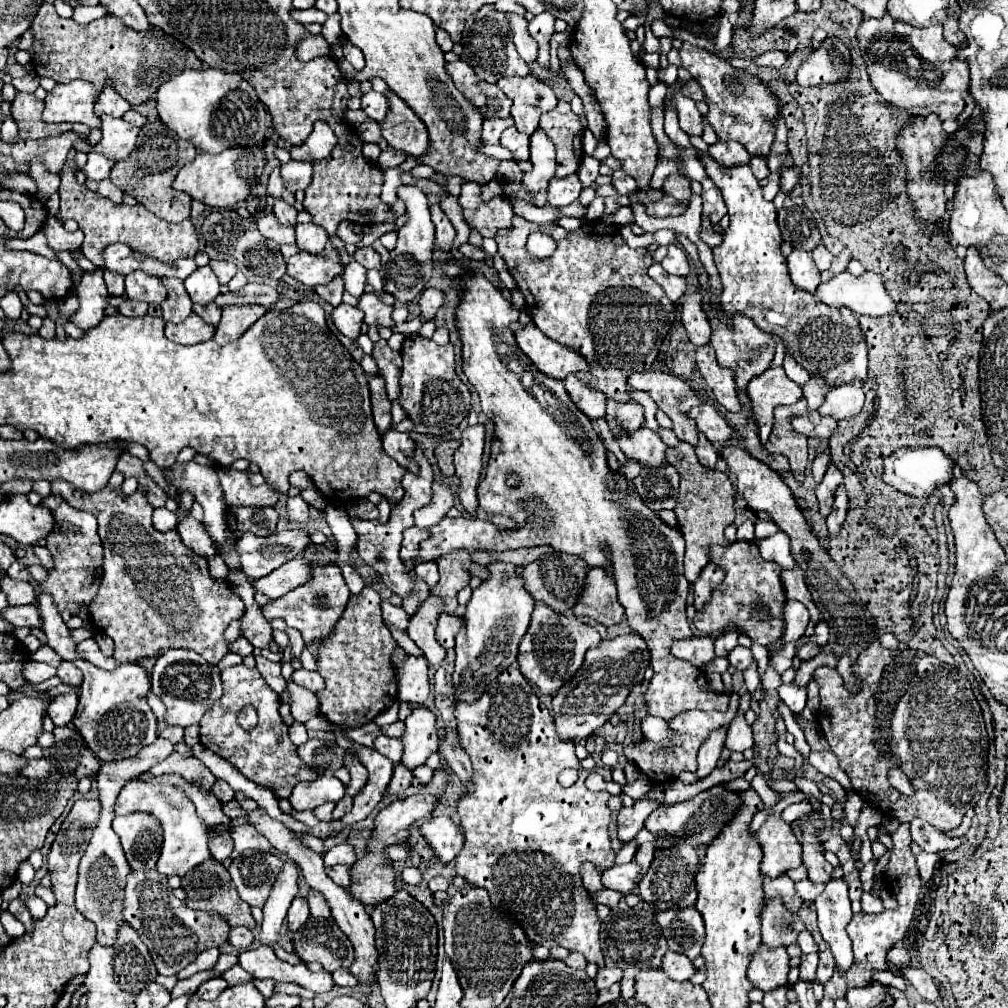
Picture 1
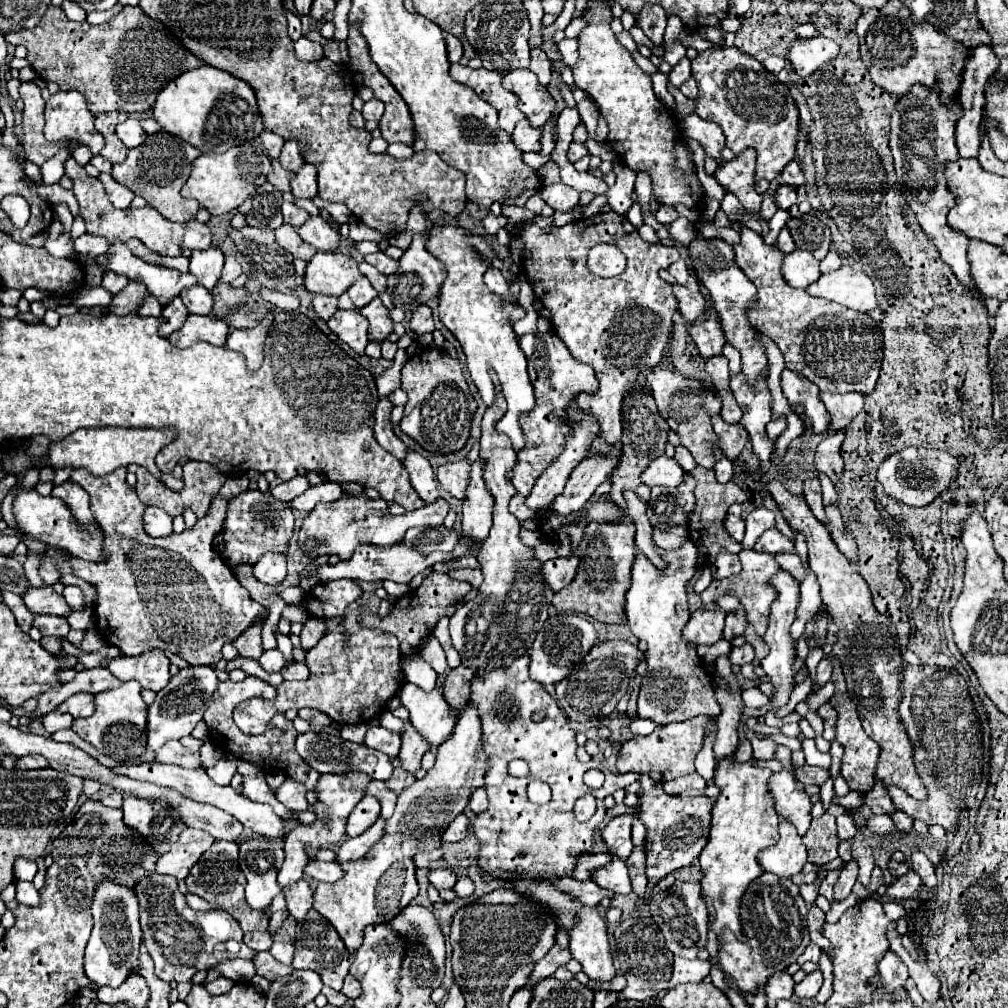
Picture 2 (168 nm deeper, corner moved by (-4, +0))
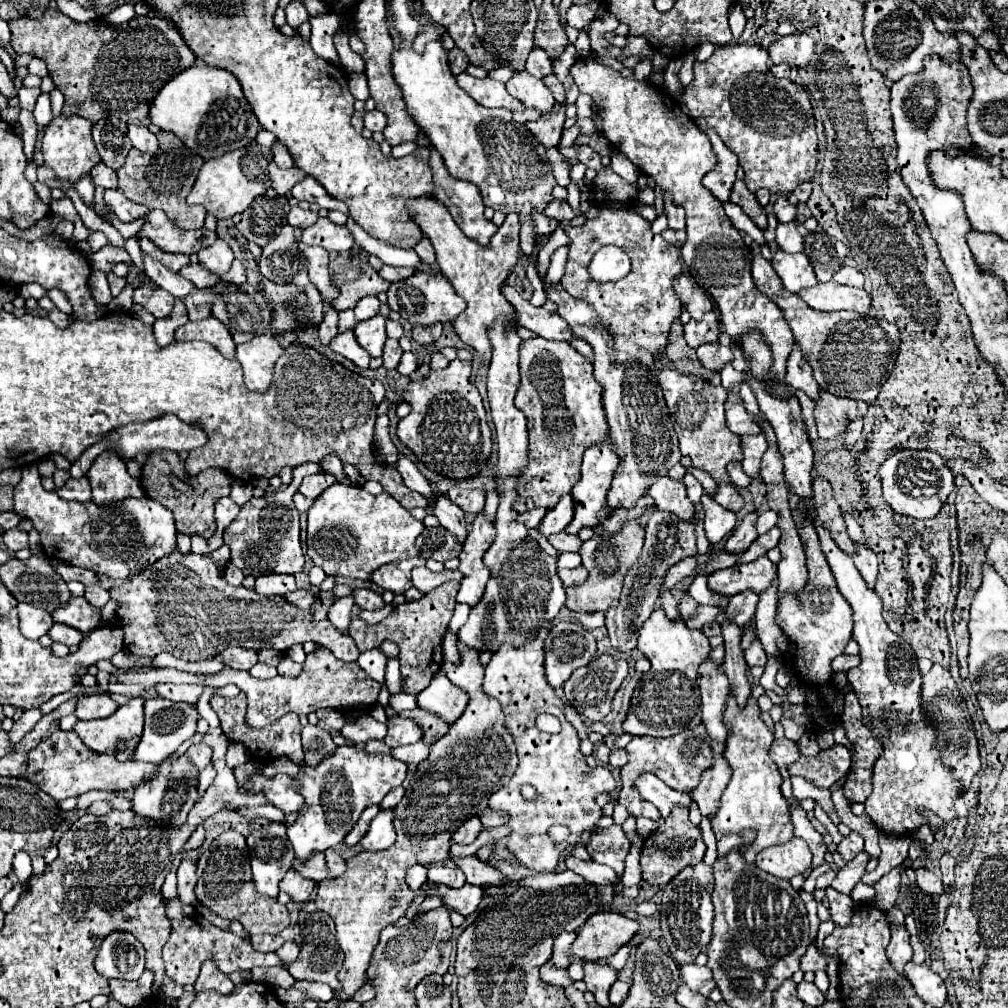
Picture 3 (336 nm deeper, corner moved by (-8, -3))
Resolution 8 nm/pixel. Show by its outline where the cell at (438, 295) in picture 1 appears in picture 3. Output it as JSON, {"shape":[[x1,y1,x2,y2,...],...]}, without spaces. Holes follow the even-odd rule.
{"shape":[[434,323,434,327,412,327,412,341,420,345,428,345,438,341,442,335,442,323]]}

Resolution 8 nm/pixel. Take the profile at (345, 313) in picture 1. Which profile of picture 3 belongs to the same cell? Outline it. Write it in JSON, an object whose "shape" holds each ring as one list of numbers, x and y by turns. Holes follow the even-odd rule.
{"shape":[[354,329,342,331,338,333,332,341,330,341,330,349,344,355,346,359,350,359,352,363,356,363,358,367,366,369,370,363,370,355,366,355,366,349,354,339]]}

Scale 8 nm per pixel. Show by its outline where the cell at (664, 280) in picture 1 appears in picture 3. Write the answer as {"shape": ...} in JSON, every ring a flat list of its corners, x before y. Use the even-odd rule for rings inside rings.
{"shape":[[708,311,704,315,704,319,700,319,700,321,690,319,684,325,684,337,686,337,686,343,690,347,698,347,702,343,718,341,718,317,716,317,716,313]]}

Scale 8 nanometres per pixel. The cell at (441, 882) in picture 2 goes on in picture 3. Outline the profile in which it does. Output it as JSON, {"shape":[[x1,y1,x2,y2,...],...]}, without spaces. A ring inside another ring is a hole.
{"shape":[[430,865,428,867,428,881,460,889,466,883,466,877,458,867,448,867,448,865]]}

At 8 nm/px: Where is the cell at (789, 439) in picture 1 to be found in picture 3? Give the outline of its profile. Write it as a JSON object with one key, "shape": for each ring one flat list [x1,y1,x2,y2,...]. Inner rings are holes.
{"shape":[[816,477,812,481,812,507,814,507,816,517,832,533,832,539,836,541,836,545,844,553,852,555,856,551,854,543,846,533,846,527,844,527,844,521,842,521,842,515,840,515,840,507,836,505,836,501,832,497,832,487,824,477]]}

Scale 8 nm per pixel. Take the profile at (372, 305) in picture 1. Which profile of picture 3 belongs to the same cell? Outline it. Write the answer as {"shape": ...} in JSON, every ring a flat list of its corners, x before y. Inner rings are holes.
{"shape":[[374,315,366,321,360,321,354,327,358,343,370,353,370,357,380,357,384,343,386,343,386,317,384,315]]}

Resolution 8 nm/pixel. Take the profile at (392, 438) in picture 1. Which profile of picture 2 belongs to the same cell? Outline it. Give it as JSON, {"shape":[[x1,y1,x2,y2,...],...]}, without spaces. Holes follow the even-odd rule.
{"shape":[[410,450,406,460,404,460,404,466,406,466,408,474,410,474,410,484,414,486,418,496,426,504,436,502,440,498,440,492,438,492,438,484,434,480,434,470,428,464,428,460,422,454]]}

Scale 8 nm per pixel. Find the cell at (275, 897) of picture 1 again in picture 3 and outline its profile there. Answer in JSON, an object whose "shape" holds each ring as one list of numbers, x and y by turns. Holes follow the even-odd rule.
{"shape":[[338,747,336,753,328,759,324,759,320,765,316,767,300,767,300,775,296,777,300,781,300,793,302,797,306,799,306,805,302,807,300,811,300,817,296,819,294,825,288,827,288,839,294,847,294,853,296,853,296,859,298,861,306,861,310,859,314,853,324,853,326,849,330,847,336,847,338,843,344,841,344,837,348,835,348,831,356,825,360,813,372,805,372,803,380,803,382,797,394,789,394,787,400,787,402,781,406,778,408,773,408,766,406,763,398,759,394,759,392,755,370,755,366,751,358,751,356,747]]}

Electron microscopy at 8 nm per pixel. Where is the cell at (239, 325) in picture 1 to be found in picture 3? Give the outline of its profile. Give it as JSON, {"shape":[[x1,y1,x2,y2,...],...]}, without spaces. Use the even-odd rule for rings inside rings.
{"shape":[[268,331,236,347,236,359,244,369,244,383,250,391,266,391,272,381,272,369,282,355,278,337]]}

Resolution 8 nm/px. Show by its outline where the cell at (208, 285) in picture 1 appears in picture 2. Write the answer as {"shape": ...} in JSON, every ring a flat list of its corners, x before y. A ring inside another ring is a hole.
{"shape":[[210,246,206,250,194,250,190,258,190,272,198,276,198,284,206,290,212,290,220,278,224,264,224,254,220,248]]}

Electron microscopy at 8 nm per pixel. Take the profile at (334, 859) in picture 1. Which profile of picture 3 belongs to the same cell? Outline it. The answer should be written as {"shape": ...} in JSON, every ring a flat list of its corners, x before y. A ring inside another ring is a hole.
{"shape":[[380,811,372,819,368,833,358,843,360,849,362,851,384,851,384,849,388,849,396,841,392,819,394,819,392,811]]}

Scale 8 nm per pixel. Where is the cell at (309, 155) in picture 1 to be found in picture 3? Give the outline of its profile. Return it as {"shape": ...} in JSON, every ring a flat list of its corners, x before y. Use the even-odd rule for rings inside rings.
{"shape":[[276,141,276,143,272,145,272,153,274,153,274,163,276,163,278,167,282,167,282,169,294,167,292,155,288,155,288,149,286,149,280,141]]}

